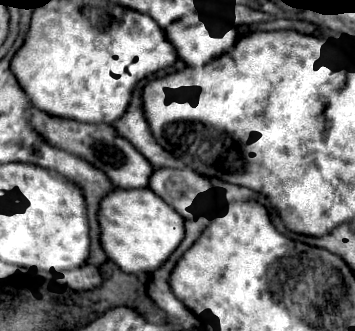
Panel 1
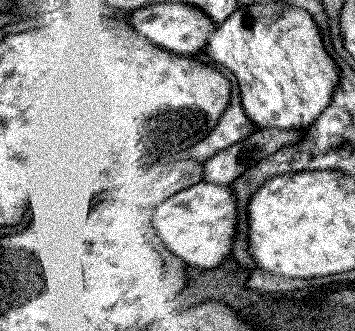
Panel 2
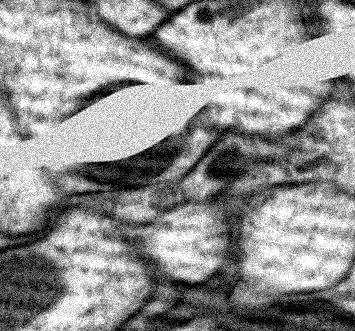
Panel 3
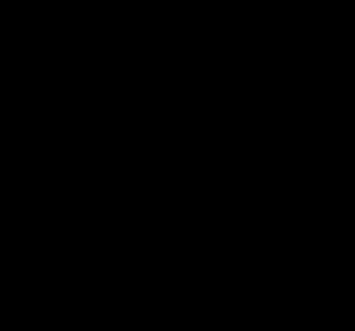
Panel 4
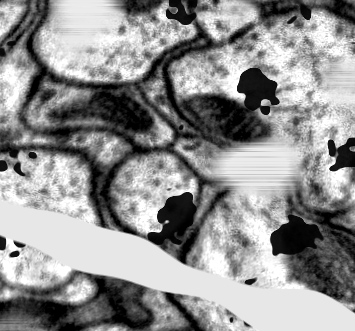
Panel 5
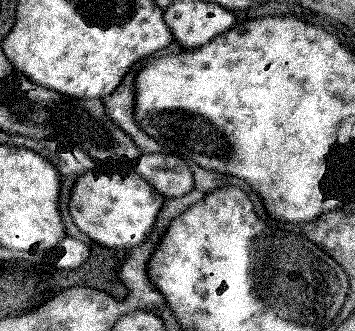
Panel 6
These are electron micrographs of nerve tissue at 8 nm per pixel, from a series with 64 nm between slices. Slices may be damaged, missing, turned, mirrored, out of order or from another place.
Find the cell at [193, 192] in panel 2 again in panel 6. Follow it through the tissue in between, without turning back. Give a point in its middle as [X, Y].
[114, 207]

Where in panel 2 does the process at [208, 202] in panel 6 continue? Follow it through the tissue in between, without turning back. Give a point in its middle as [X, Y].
[130, 284]

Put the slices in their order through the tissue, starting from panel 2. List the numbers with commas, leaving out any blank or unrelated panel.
2, 3, 1, 5, 6

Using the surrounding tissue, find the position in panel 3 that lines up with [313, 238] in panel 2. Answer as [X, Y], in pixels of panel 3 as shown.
[290, 255]

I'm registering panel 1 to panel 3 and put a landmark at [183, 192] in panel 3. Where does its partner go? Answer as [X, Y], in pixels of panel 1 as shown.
[156, 182]

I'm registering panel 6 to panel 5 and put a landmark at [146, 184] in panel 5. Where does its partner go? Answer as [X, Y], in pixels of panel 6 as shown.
[114, 203]

